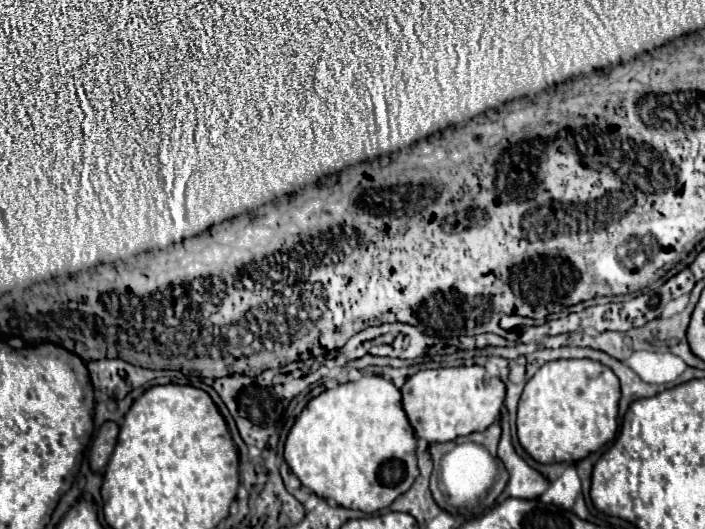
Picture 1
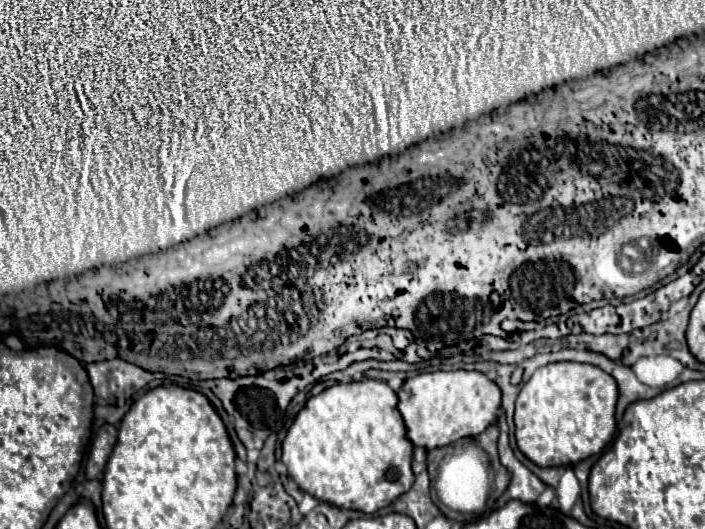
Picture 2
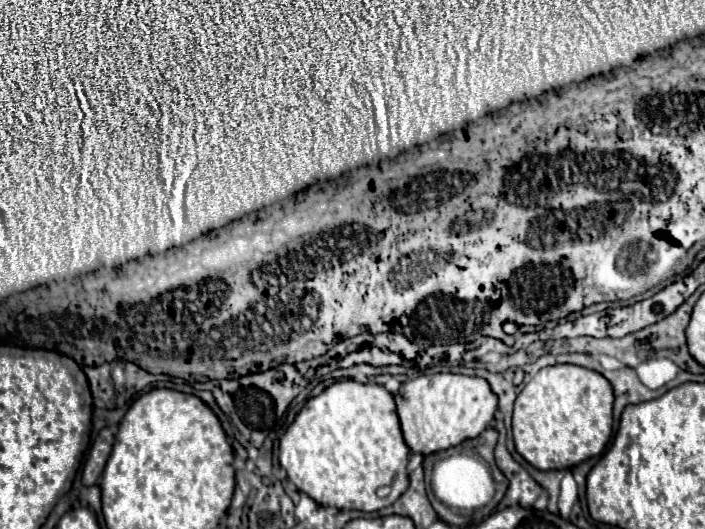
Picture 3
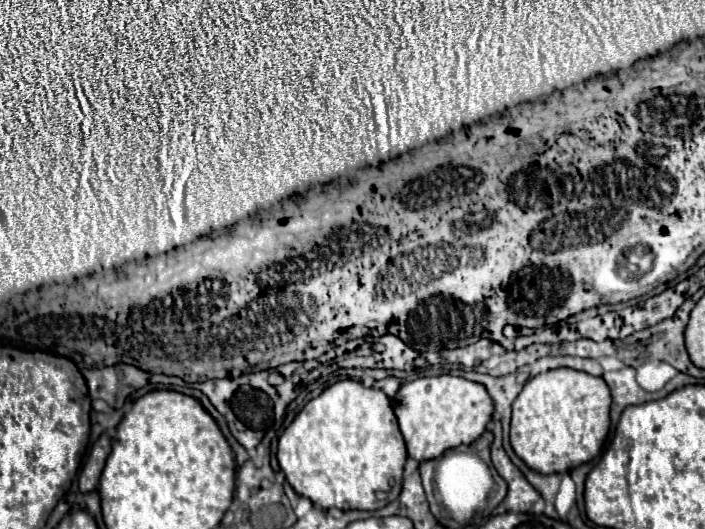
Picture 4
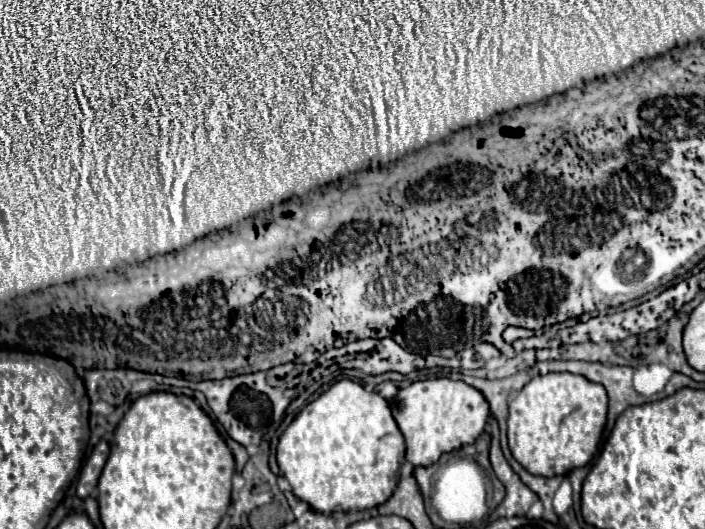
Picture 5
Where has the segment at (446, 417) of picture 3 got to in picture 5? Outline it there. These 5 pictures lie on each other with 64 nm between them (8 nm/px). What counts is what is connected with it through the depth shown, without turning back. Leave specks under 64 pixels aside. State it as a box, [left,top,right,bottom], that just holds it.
[390,378,488,466]

